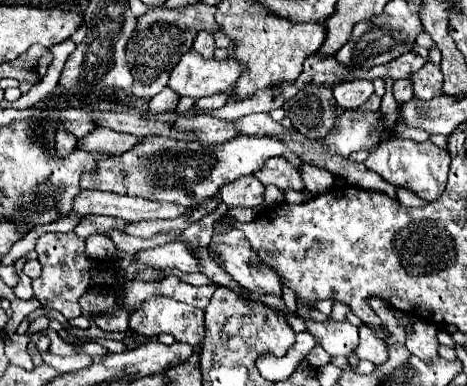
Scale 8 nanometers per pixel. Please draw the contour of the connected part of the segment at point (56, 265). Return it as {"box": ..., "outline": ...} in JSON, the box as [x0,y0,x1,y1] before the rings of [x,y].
{"box":[32,233,102,319],"outline":[[[46,233],[36,241],[35,250],[38,261],[42,264],[42,277],[32,281],[34,299],[38,299],[42,307],[60,311],[66,319],[74,319],[82,315],[78,307],[78,299],[94,283],[102,267],[100,263],[86,259],[84,249],[84,239],[76,237],[74,233]]]}

